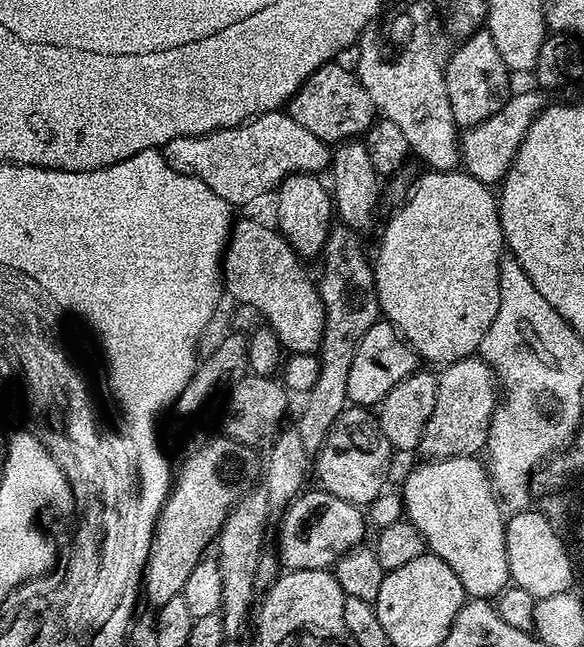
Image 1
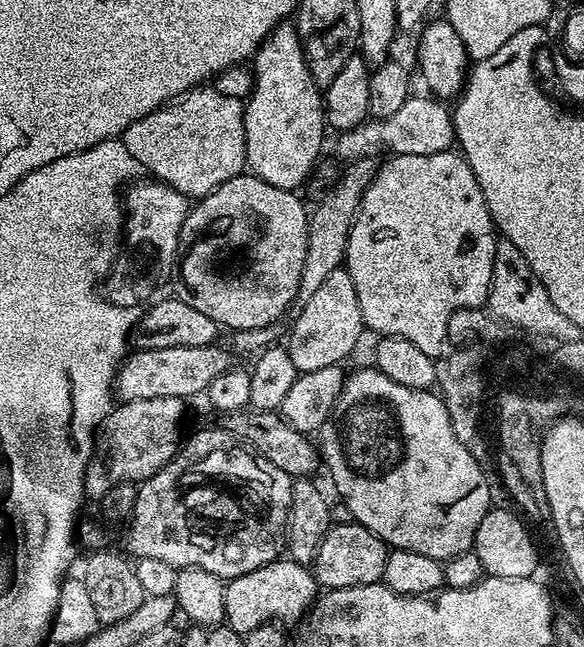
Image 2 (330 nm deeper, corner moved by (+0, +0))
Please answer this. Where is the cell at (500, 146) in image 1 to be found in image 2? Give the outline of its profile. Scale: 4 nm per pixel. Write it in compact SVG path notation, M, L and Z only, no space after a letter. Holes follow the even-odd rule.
M413 94L390 118L381 120L367 119L363 124L348 132L341 132L335 137L336 152L344 162L360 160L363 156L379 157L380 152L391 153L392 156L406 154L438 154L447 152L453 147L456 131L452 125L451 111L439 99L431 95Z

